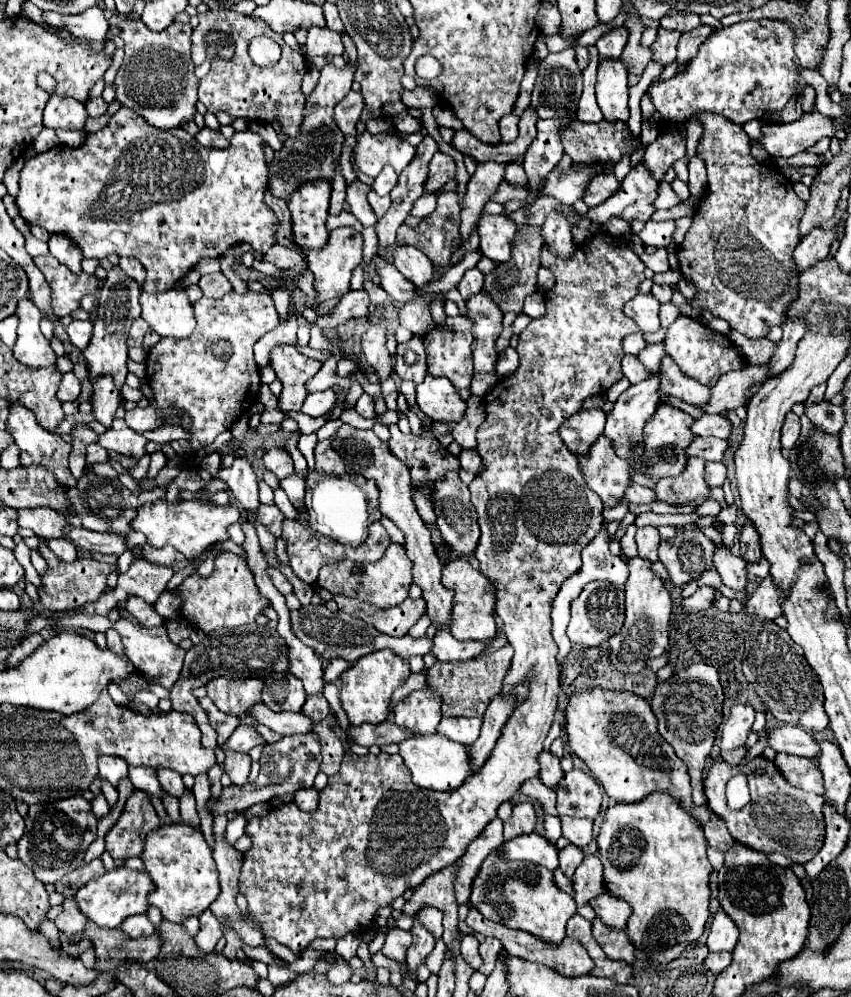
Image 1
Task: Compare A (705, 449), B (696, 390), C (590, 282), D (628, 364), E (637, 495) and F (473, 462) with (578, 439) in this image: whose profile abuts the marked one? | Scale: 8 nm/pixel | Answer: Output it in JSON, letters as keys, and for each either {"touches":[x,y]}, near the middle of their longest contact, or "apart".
{"A":"apart","B":"apart","C":{"touches":[562,438]},"D":"apart","E":"apart","F":"apart"}

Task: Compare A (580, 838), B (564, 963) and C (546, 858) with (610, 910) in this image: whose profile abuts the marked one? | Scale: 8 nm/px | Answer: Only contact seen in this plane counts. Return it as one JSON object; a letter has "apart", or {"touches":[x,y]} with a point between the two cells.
{"A":"apart","B":"apart","C":"apart"}

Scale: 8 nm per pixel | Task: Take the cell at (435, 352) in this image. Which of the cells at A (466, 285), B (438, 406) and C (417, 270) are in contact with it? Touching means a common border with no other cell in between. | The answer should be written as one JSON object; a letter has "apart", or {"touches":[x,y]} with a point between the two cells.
{"A":"apart","B":{"touches":[447,378]},"C":"apart"}

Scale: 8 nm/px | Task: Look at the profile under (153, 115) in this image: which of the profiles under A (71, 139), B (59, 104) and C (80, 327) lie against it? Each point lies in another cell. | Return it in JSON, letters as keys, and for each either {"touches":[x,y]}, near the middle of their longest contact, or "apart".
{"A":"apart","B":"apart","C":"apart"}

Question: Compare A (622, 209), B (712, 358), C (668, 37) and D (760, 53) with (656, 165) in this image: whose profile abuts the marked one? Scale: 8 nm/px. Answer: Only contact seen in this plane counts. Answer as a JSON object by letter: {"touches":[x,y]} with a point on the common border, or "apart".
{"A":{"touches":[649,172]},"B":"apart","C":"apart","D":{"touches":[676,122]}}

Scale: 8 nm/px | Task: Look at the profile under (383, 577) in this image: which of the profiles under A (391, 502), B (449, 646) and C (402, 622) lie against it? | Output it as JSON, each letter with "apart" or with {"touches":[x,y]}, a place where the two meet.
{"A":{"touches":[411,562]},"B":"apart","C":{"touches":[370,602]}}

